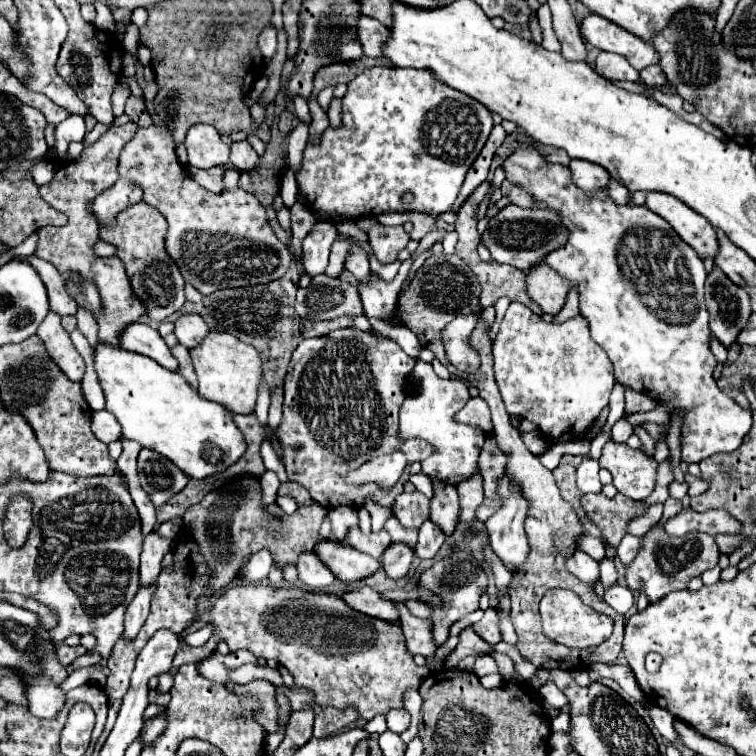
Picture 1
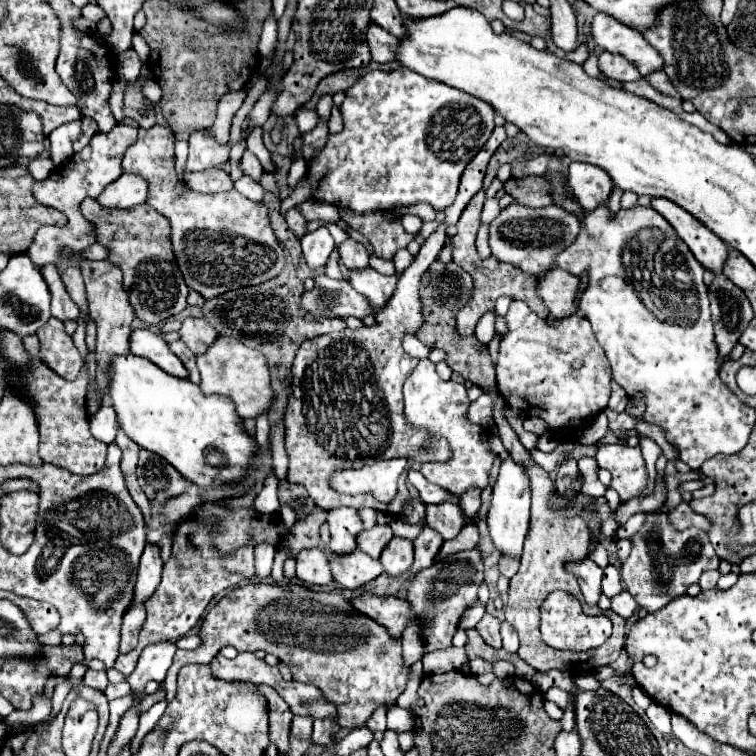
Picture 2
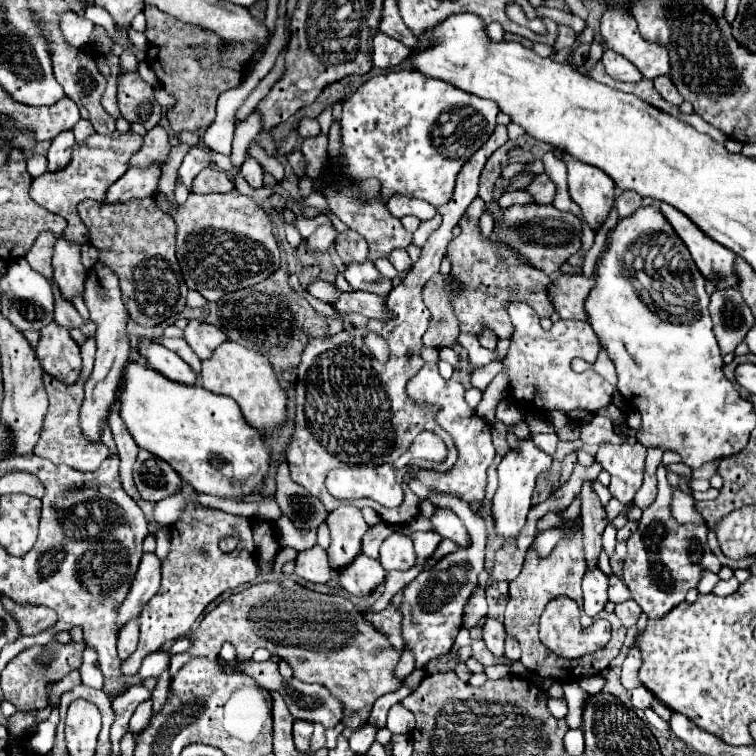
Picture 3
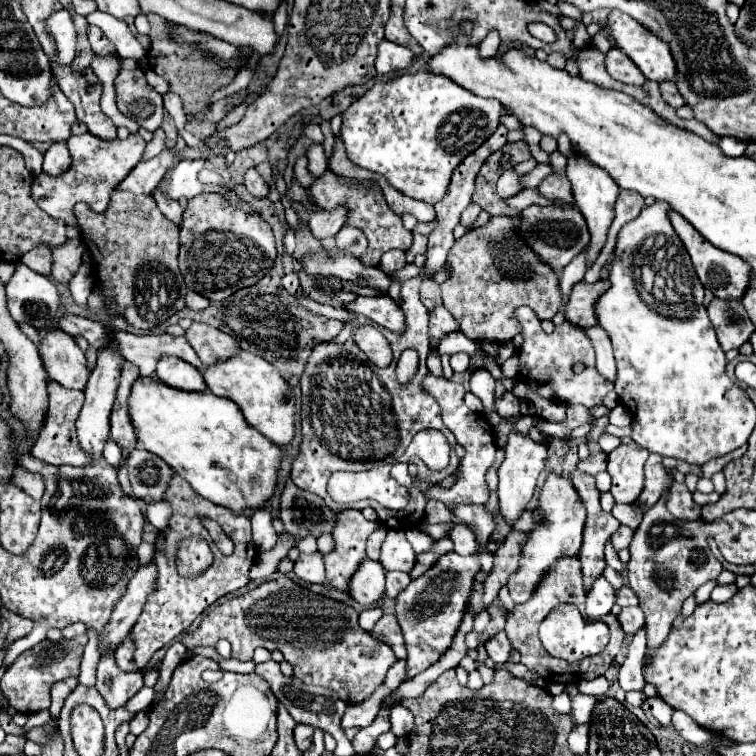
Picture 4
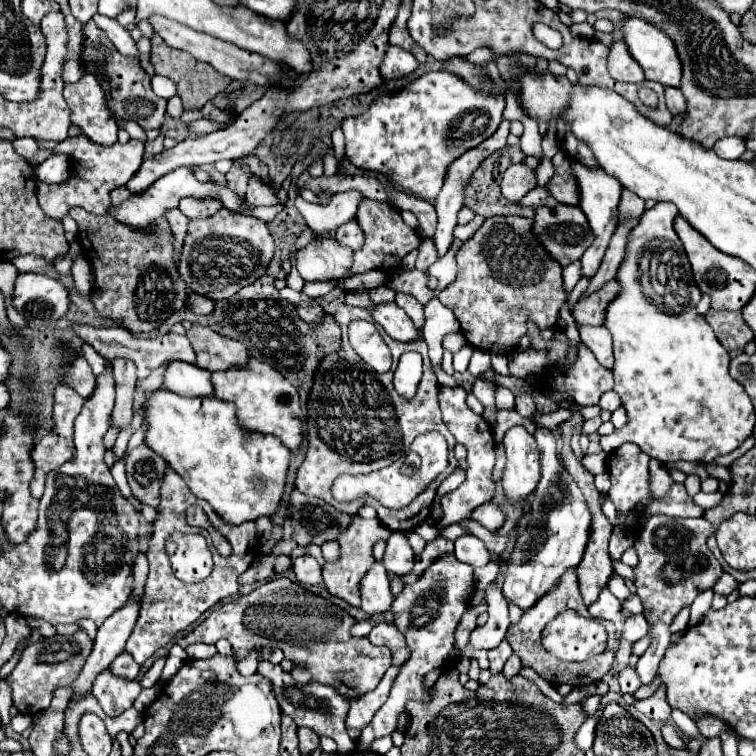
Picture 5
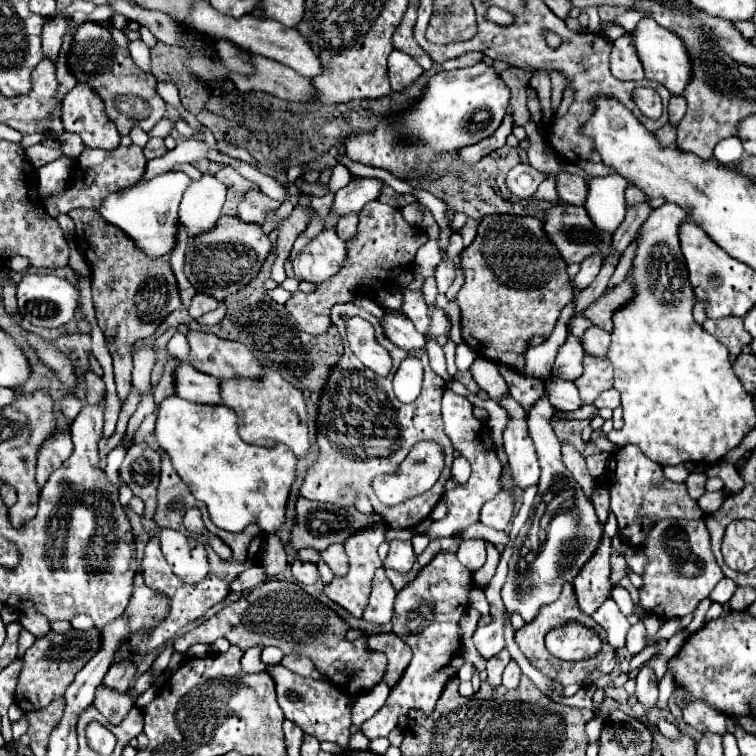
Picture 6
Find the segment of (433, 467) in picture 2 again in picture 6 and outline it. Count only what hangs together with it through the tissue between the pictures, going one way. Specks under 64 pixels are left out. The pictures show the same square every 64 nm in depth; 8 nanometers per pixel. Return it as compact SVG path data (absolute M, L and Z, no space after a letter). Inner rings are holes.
M446 390L444 398L442 398L442 416L444 416L444 432L448 434L448 438L452 440L452 446L460 452L460 456L464 456L470 462L472 476L462 488L454 488L452 492L446 492L444 498L448 504L448 516L440 522L434 522L423 534L429 540L460 536L470 524L480 520L480 510L482 510L484 502L492 500L502 490L502 484L500 484L502 462L498 460L498 454L496 454L496 448L494 448L488 428L482 426L482 422L474 418L472 404L466 398L454 394L452 390Z

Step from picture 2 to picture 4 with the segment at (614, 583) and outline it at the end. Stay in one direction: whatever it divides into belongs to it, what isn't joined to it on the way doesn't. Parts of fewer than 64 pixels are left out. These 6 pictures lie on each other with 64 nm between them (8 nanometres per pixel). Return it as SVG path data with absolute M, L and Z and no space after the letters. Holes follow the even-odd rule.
M622 588L620 592L616 592L616 602L618 606L626 608L626 606L638 606L638 598L630 588Z

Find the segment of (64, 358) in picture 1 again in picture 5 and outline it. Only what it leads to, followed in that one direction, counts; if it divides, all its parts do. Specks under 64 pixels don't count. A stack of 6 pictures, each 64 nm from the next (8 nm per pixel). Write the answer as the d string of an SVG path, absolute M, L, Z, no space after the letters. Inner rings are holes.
M78 356L74 360L72 366L68 366L68 376L64 378L66 386L74 388L82 398L90 398L92 392L94 392L94 386L96 386L96 374L92 372L92 368L88 366L86 358L84 356Z

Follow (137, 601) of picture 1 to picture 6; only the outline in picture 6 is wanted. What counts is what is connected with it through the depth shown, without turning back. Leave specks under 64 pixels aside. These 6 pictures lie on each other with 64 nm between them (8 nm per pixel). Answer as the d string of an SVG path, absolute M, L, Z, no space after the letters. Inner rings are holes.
M130 662L114 664L114 666L110 666L102 684L106 688L112 688L122 694L124 690L128 690L128 682L134 678L134 674L136 674L136 664L130 664Z

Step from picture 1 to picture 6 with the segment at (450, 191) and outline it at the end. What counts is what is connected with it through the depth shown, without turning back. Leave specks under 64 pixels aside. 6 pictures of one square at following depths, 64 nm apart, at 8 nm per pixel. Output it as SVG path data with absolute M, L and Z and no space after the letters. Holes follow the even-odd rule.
M478 62L470 68L440 72L430 78L424 98L412 110L392 120L382 120L374 134L362 132L346 142L348 158L366 166L384 168L400 180L418 166L416 174L424 174L428 166L442 154L454 154L464 146L488 138L502 122L510 100L510 88L494 72L494 68Z

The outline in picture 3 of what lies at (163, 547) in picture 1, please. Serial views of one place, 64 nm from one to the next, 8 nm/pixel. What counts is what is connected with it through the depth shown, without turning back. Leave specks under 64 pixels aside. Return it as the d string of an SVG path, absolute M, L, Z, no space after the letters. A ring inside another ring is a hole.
M144 554L140 568L134 576L134 582L130 586L128 596L118 608L116 626L122 630L132 618L136 618L142 610L142 606L156 594L160 586L160 560L156 554Z

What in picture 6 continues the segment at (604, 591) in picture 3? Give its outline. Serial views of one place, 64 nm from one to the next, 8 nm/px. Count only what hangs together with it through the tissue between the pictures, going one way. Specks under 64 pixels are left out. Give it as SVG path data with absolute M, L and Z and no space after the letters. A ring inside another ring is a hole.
M608 598L608 602L604 602L604 606L600 606L600 610L596 610L596 614L592 616L604 630L604 640L614 648L620 650L626 644L626 634L630 630L630 620L626 616L620 614L616 602L612 598Z

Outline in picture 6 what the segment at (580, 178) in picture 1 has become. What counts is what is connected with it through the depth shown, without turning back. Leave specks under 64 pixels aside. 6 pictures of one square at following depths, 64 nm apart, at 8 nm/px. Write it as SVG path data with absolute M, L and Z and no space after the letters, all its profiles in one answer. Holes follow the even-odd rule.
M620 174L588 180L588 202L584 208L592 218L592 222L596 222L596 226L608 232L614 232L616 226L620 226L626 214L624 200L626 186L628 180L622 178ZM596 256L596 258L586 258L586 260L580 264L580 272L578 272L576 278L574 278L574 288L576 288L576 290L588 288L588 286L594 282L596 274L600 272L600 266L602 266L600 256Z

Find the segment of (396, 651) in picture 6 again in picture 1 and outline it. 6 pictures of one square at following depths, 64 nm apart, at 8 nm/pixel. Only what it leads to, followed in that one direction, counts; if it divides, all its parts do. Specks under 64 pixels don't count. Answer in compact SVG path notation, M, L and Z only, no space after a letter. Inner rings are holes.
M364 586L356 592L350 592L350 594L344 594L342 596L344 602L348 602L348 606L352 606L354 610L362 612L362 614L368 614L372 618L380 618L380 620L386 620L386 622L392 622L392 624L400 624L400 614L398 614L398 608L392 600L384 600L376 590ZM404 600L404 604L406 604L406 608L408 608L414 616L428 618L428 616L430 616L430 612L432 612L426 604L422 604L422 602L418 602L418 600Z

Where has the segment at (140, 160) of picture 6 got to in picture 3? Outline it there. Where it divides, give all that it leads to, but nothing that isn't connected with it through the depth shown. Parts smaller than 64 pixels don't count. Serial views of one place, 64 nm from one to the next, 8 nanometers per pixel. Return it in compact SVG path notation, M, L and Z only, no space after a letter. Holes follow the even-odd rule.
M114 132L108 136L92 134L82 144L74 146L72 160L64 170L58 170L54 174L44 172L42 176L34 178L30 196L46 210L66 218L66 222L68 222L68 228L64 232L66 240L76 240L76 242L84 244L84 242L88 242L88 232L84 230L84 224L78 218L76 206L86 199L105 203L106 190L130 168L130 156L136 154L140 146L142 146L142 136L138 136L134 132L128 132L128 134Z

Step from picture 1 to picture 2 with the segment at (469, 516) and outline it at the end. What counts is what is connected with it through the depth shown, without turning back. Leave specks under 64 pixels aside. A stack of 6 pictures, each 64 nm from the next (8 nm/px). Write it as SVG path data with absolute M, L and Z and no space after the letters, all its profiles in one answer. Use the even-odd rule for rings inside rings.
M468 490L468 494L464 494L464 498L460 498L460 500L462 500L464 512L466 512L470 518L474 518L474 514L478 514L478 510L480 510L480 506L482 506L480 492L478 492L478 490Z

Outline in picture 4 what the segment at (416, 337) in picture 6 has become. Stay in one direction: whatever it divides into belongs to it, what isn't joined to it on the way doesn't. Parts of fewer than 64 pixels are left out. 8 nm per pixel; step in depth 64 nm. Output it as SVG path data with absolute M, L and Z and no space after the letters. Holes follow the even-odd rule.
M358 296L356 302L344 304L344 306L350 312L358 312L358 314L368 316L372 322L388 328L394 334L402 334L406 330L404 312L390 296L378 296L378 298Z

